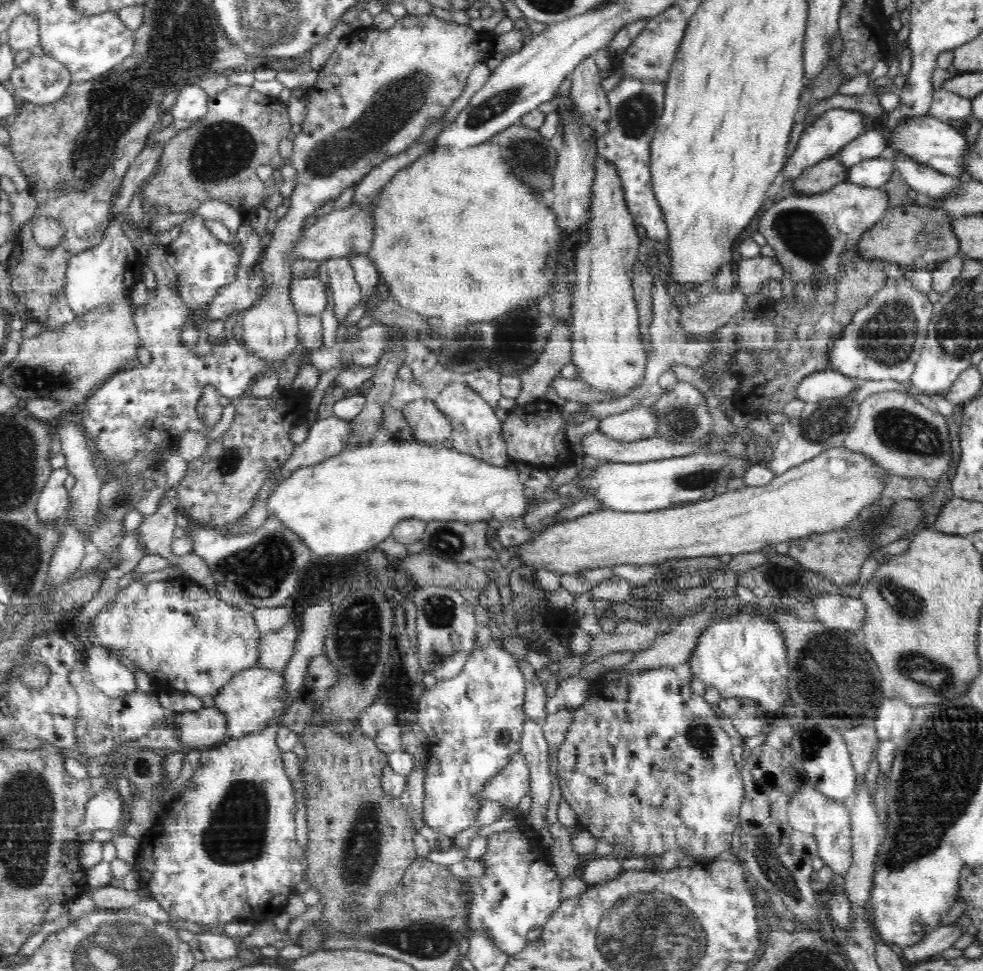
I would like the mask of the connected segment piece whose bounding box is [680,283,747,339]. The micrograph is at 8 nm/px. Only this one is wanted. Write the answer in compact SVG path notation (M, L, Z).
M739 286L729 292L714 292L696 301L680 312L680 327L688 337L705 339L720 326L724 326L734 314L746 306L747 295L739 291Z

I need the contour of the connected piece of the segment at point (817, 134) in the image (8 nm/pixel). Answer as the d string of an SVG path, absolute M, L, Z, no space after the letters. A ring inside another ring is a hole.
M836 108L822 114L816 121L812 122L805 132L797 138L799 142L796 151L790 151L790 156L783 167L783 174L787 179L796 179L809 166L818 164L821 160L834 157L841 152L841 149L861 136L869 125L869 119L859 112Z

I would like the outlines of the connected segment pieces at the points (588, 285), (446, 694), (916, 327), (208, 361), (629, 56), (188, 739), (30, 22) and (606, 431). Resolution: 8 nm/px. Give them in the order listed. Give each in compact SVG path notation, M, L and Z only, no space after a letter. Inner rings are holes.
M596 162L594 184L591 185L590 242L576 250L576 282L573 282L573 311L571 325L571 360L577 368L576 378L585 380L596 392L609 392L624 398L645 377L647 348L638 329L638 307L634 302L632 274L637 261L643 257L634 217L626 207L620 173L613 164Z
M497 643L474 649L462 672L454 678L439 680L430 690L424 690L418 704L417 724L428 738L426 775L424 776L425 799L423 818L425 824L454 840L460 832L468 830L476 822L481 808L476 796L506 766L512 756L521 752L524 734L526 679L518 661Z
M909 279L888 280L863 309L857 310L844 331L829 345L830 368L862 380L911 380L926 340L933 313L928 295L912 287Z
M157 286L154 300L144 308L135 308L134 322L142 346L152 354L148 366L133 364L132 370L116 372L108 382L104 381L90 398L84 401L82 424L84 434L94 438L96 456L100 462L120 464L136 456L138 450L152 452L154 448L170 448L170 438L178 438L182 432L206 432L210 440L218 440L232 424L234 403L244 390L256 382L258 374L270 372L270 362L244 350L240 342L230 338L224 348L214 356L196 358L196 354L182 348L180 334L188 320L187 306L180 300L176 288ZM206 386L214 386L222 396L230 398L230 404L221 411L221 418L212 427L206 425L196 413L196 404Z
M678 7L667 8L662 14L649 19L646 28L642 29L628 50L620 54L622 78L638 78L638 81L662 82L662 85L667 85L671 64L688 23L688 17Z
M202 707L198 711L175 713L177 736L182 750L209 748L226 740L225 712L216 707Z
M18 14L7 32L9 45L14 54L22 50L31 50L39 45L38 18L33 14Z
M640 405L602 419L597 429L610 440L634 442L634 440L644 440L654 435L656 425L657 418L652 408Z

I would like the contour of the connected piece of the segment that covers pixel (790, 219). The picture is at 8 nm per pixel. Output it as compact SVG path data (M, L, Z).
M847 180L817 195L794 193L780 199L759 217L757 229L766 238L768 246L774 249L784 276L793 280L793 295L805 304L812 304L816 302L810 286L812 274L836 274L842 251L855 250L862 234L880 222L889 208L888 195L883 187L868 188Z

